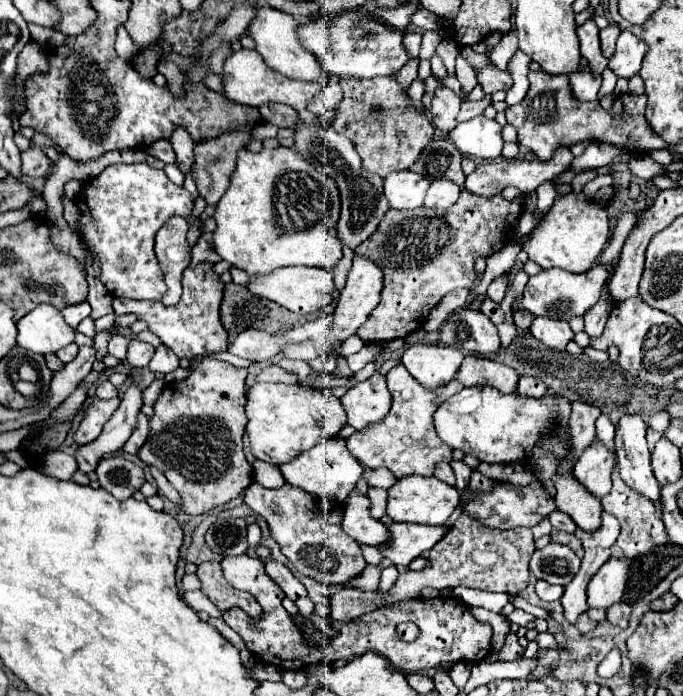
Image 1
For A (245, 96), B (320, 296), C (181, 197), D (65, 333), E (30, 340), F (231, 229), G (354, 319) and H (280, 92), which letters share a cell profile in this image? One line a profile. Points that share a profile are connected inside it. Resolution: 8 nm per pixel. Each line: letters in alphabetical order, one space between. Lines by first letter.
A H
B
C
D E
F
G

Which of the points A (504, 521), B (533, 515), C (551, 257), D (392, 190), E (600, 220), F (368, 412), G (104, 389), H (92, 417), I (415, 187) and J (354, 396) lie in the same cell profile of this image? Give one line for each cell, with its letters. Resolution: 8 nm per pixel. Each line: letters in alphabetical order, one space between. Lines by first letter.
A B
C E
D I
F J
G
H

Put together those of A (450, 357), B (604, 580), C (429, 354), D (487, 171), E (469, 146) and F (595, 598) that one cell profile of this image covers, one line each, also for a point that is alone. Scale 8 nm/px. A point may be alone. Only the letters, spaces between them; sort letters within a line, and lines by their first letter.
A C
B F
D
E

